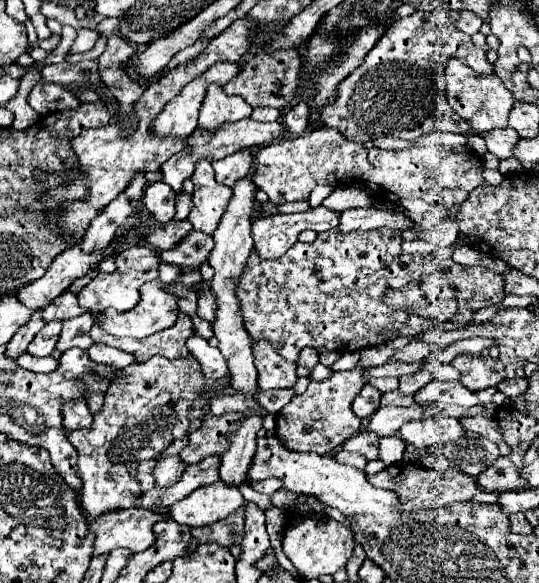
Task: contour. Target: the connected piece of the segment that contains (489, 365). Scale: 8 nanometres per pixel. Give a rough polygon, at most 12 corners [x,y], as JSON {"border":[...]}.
{"border":[[461,353],[461,383],[471,391],[505,379],[501,361]]}

